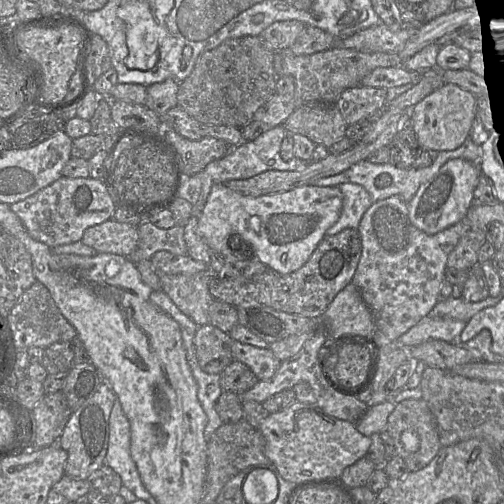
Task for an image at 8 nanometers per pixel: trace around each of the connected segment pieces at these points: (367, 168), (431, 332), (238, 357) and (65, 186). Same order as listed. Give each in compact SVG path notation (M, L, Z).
M469 135L463 144L458 148L449 151L440 151L433 163L426 168L401 169L390 162L384 164L374 164L368 160L363 160L341 173L316 179L313 181L313 185L337 187L343 183L353 183L364 187L370 194L373 203L391 196L398 196L405 203L408 203L414 197L420 186L431 179L447 161L460 158L470 161L479 167L481 157L481 146L478 146Z
M427 315L415 326L400 336L396 342L404 346L416 346L429 340L443 340L459 344L459 337L467 322Z
M233 341L231 353L233 359L247 365L259 381L270 379L281 364L281 361L273 354L269 346L259 348Z
M60 177L37 193L10 205L29 235L50 248L81 241L85 230L109 219L117 209L100 179Z

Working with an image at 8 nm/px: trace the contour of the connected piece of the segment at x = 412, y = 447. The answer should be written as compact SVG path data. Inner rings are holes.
M405 399L397 403L388 416L386 429L394 441L396 454L404 460L409 472L427 466L441 448L435 418L423 399Z

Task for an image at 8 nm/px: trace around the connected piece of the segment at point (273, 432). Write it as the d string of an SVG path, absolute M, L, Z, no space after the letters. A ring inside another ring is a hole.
M294 401L285 409L269 414L268 417L266 417L260 423L260 425L258 426L258 430L261 432L265 439L265 455L268 461L275 467L275 469L279 472L283 479L291 482L292 484L308 479L341 478L340 476L342 476L344 469L354 464L360 458L364 457L371 445L370 437L361 434L357 430L355 423L328 416L317 405L304 404L298 401Z

